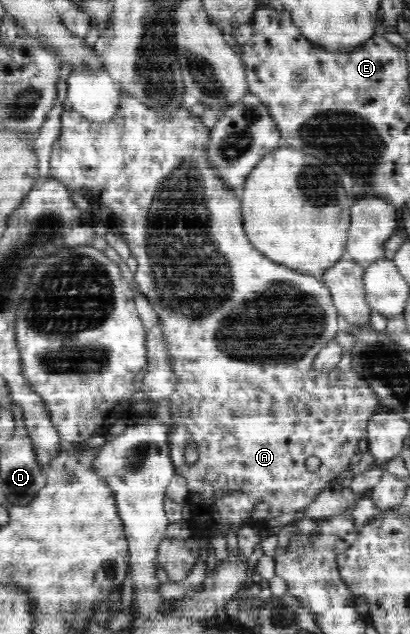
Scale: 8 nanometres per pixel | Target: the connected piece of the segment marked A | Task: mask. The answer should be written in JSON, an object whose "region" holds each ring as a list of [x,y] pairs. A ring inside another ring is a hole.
{"region":[[[121,93],[119,109],[110,123],[92,123],[80,115],[77,111],[66,110],[62,112],[61,117],[62,130],[60,137],[52,145],[50,156],[49,175],[55,176],[60,183],[66,184],[68,191],[73,193],[81,192],[90,198],[92,204],[104,205],[108,207],[114,215],[120,219],[120,231],[123,233],[123,239],[126,239],[131,254],[136,258],[138,269],[134,275],[135,282],[138,283],[139,291],[142,296],[146,296],[152,309],[160,322],[160,329],[164,332],[164,347],[168,350],[168,363],[172,364],[172,371],[176,374],[176,391],[170,395],[172,401],[172,414],[176,425],[172,431],[194,431],[194,435],[185,436],[182,443],[182,433],[178,435],[169,435],[168,445],[170,457],[175,472],[187,479],[189,497],[187,502],[190,504],[191,517],[189,522],[192,533],[187,539],[168,539],[158,547],[157,565],[162,567],[167,573],[168,582],[180,583],[196,567],[196,563],[206,560],[209,551],[214,548],[214,541],[222,537],[226,541],[228,531],[244,531],[244,527],[254,527],[256,531],[268,531],[268,523],[272,519],[280,519],[280,515],[296,515],[296,511],[302,511],[307,505],[310,505],[316,496],[324,489],[332,487],[341,476],[350,469],[350,459],[355,454],[358,441],[365,439],[367,434],[367,423],[371,417],[378,413],[382,405],[379,396],[374,395],[370,387],[367,387],[367,379],[356,375],[356,373],[338,373],[336,369],[330,373],[318,373],[310,365],[314,363],[314,355],[335,338],[338,333],[338,310],[334,305],[330,290],[327,284],[319,276],[296,273],[288,267],[280,267],[278,263],[272,263],[268,257],[260,255],[248,239],[246,233],[242,231],[242,213],[240,213],[240,201],[234,191],[224,191],[220,187],[220,179],[216,179],[216,171],[210,171],[208,159],[204,159],[204,143],[208,143],[208,129],[200,121],[200,117],[188,113],[184,107],[176,111],[176,115],[171,115],[172,121],[164,121],[158,113],[153,113],[138,98],[132,98],[132,94]],[[187,439],[193,439],[197,447],[198,460],[190,465],[186,462],[185,445]],[[308,457],[318,457],[321,465],[317,472],[312,472],[306,467]],[[258,501],[264,501],[270,506],[268,519],[252,519],[251,511]]]}

